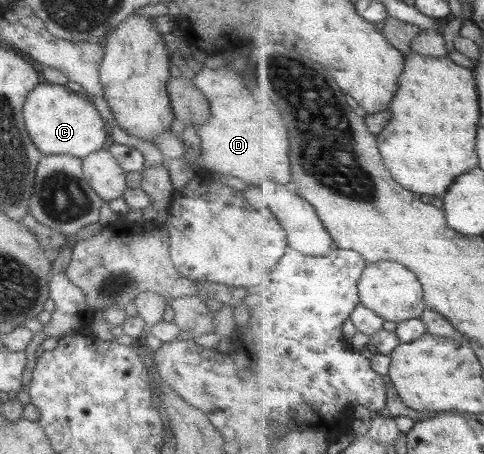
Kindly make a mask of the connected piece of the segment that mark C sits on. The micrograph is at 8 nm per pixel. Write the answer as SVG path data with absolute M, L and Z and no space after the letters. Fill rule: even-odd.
M39 82L25 101L23 116L27 131L42 154L65 154L83 159L107 143L105 122L94 102L83 92L75 93L66 85Z

